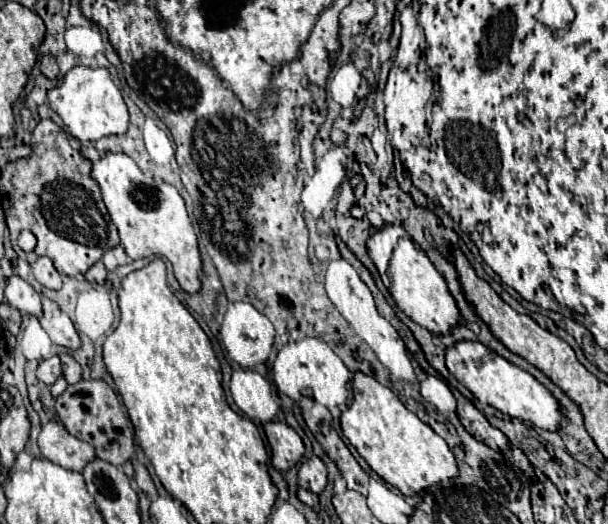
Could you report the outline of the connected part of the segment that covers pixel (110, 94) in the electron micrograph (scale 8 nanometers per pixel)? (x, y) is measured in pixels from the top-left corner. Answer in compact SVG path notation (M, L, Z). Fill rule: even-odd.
M73 67L63 81L53 87L49 93L49 105L51 109L63 119L63 123L69 127L69 133L77 137L81 143L85 141L97 141L107 135L123 135L129 127L129 111L121 97L121 91L113 83L107 69L97 67Z

